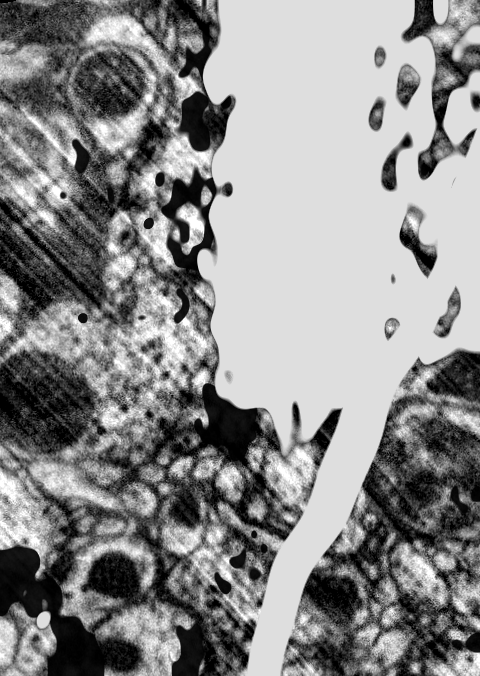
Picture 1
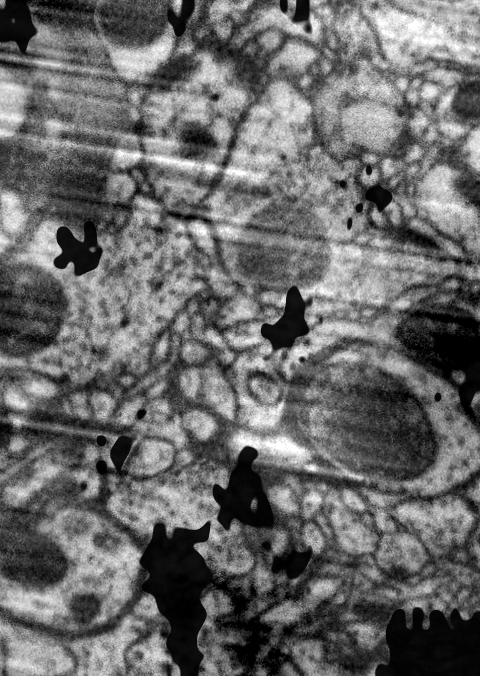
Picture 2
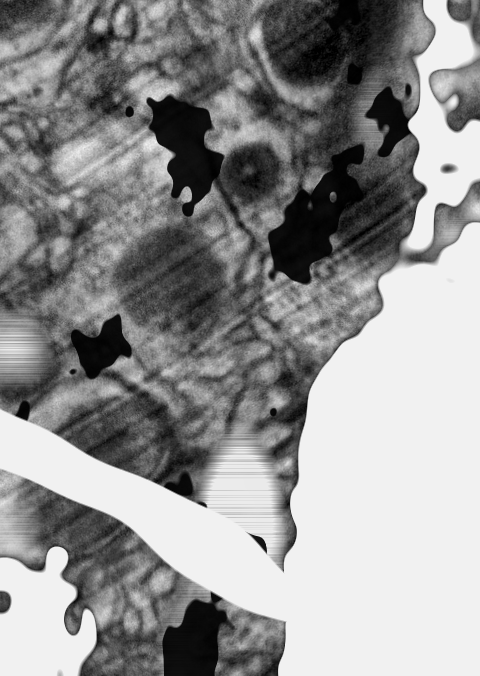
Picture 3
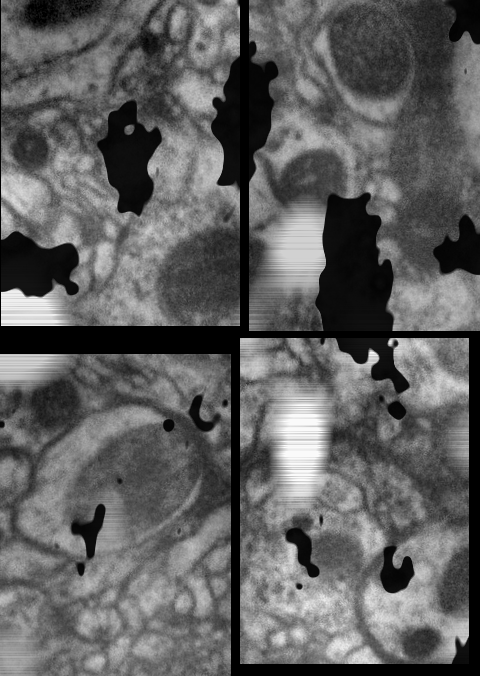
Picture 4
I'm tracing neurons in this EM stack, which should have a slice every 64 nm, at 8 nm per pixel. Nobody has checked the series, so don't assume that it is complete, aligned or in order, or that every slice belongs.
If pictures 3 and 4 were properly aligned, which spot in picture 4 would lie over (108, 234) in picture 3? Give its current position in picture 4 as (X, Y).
(154, 238)

